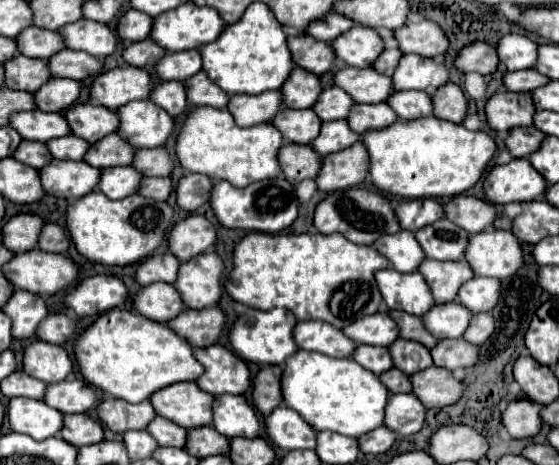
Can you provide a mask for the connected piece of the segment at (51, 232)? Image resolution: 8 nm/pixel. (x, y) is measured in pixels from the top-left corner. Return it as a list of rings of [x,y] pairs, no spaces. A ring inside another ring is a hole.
[[[47,223],[43,233],[41,233],[41,241],[39,241],[39,249],[43,251],[51,251],[51,253],[67,253],[71,241],[65,233],[63,227],[55,225],[55,223]]]

